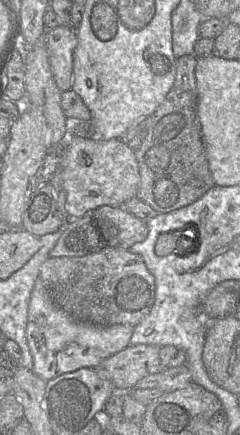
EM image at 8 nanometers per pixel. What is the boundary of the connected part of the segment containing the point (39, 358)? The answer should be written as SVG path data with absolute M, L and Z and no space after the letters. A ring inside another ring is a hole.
M38 278L31 293L26 329L33 356L33 372L46 382L80 368L98 368L108 357L130 345L134 327L114 325L102 327L80 322L57 307L43 281Z

